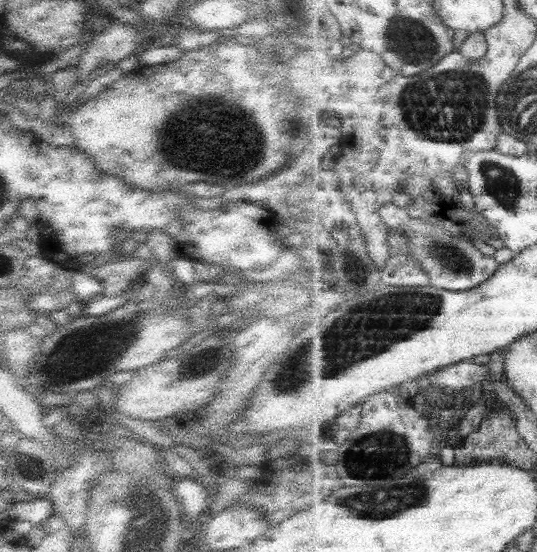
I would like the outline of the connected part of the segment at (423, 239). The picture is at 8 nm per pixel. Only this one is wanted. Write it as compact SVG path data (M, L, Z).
M392 203L381 207L380 216L389 229L396 229L408 235L409 250L416 263L431 275L431 285L445 291L472 290L488 281L501 266L493 256L486 256L476 249L469 239L448 236L442 226L426 224L422 220L414 220L408 216L408 211Z

